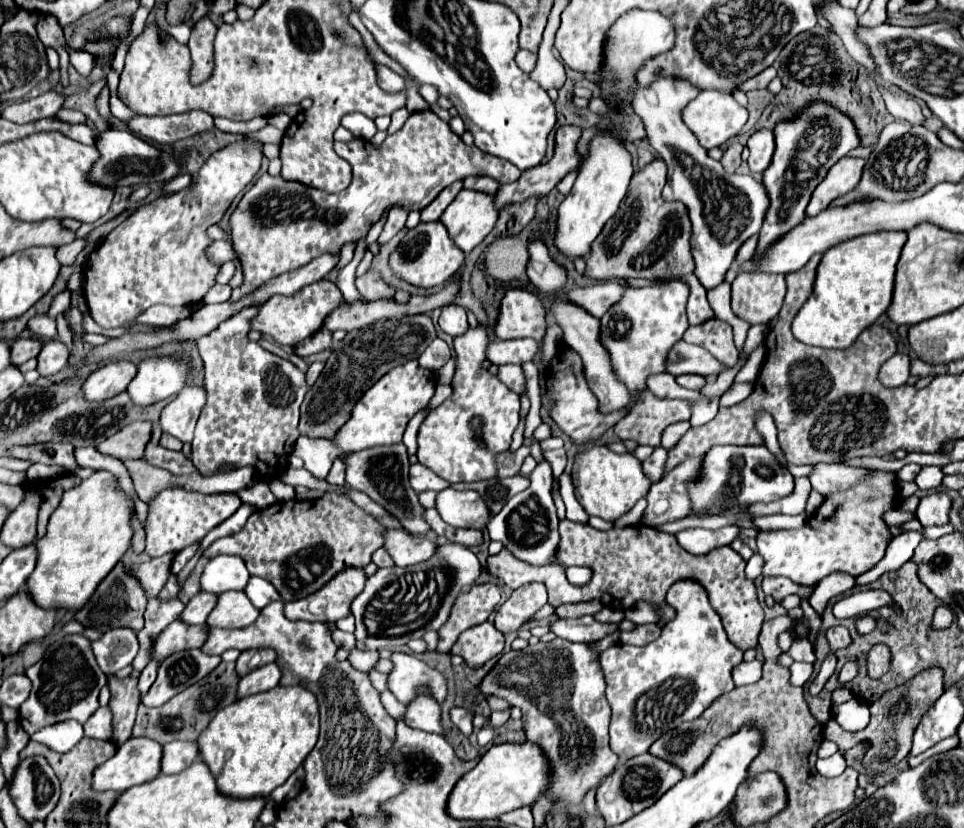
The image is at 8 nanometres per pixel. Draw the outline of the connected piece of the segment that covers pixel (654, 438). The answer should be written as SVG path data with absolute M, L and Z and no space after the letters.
M642 394L638 406L614 426L620 440L634 440L636 444L660 446L660 438L666 426L682 420L690 420L692 402L658 398L654 394Z

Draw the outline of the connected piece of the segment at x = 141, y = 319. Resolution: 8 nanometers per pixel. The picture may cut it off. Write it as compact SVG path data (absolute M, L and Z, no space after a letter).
M152 306L146 312L142 312L132 324L126 324L126 328L134 326L134 324L146 324L146 326L170 326L172 322L178 322L180 318L186 318L188 314L192 314L190 306Z

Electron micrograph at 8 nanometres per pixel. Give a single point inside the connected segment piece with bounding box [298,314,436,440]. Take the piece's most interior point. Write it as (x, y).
(364, 355)

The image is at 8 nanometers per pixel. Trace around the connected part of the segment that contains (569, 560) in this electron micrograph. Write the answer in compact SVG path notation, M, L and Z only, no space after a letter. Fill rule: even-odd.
M564 518L560 520L558 558L558 566L536 568L524 562L516 562L516 558L512 558L508 550L502 550L498 556L488 558L488 572L496 578L502 578L510 588L520 588L530 582L544 584L552 606L588 602L598 598L608 608L628 610L638 600L646 600L662 608L662 620L666 622L672 620L676 614L670 606L664 604L664 596L670 584L674 584L680 578L696 578L706 588L712 608L720 614L730 642L736 644L740 650L758 646L758 634L764 622L764 612L758 602L754 582L748 580L744 574L746 562L730 546L722 546L704 556L692 556L678 546L676 536L660 532L646 524L634 524L626 528L612 528L608 532L600 532L588 524L578 524ZM568 566L588 566L594 576L588 584L574 586L566 580L564 570Z

